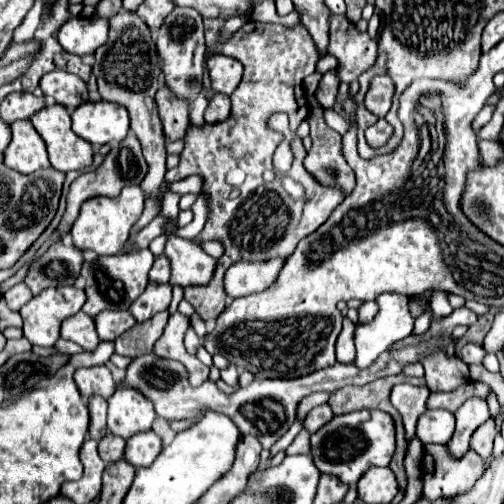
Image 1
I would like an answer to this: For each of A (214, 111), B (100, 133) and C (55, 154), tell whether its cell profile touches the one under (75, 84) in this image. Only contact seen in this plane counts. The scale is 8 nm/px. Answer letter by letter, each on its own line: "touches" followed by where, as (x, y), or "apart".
A: apart
B: touches (79, 105)
C: touches (62, 104)

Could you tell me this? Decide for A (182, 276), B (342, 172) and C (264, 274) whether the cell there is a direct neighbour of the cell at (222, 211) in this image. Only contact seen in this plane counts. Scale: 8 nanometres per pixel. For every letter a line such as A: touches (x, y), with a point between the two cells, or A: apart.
A: touches (208, 281)
B: touches (317, 181)
C: touches (240, 261)

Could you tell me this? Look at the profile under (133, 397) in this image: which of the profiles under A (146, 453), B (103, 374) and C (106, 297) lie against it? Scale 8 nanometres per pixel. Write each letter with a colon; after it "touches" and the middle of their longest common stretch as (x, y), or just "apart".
A: touches (139, 433)
B: touches (113, 392)
C: apart

